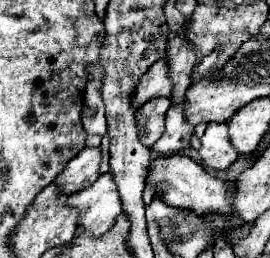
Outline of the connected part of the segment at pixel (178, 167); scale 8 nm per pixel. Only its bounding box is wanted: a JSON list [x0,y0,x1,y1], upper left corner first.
[147,154,233,216]

